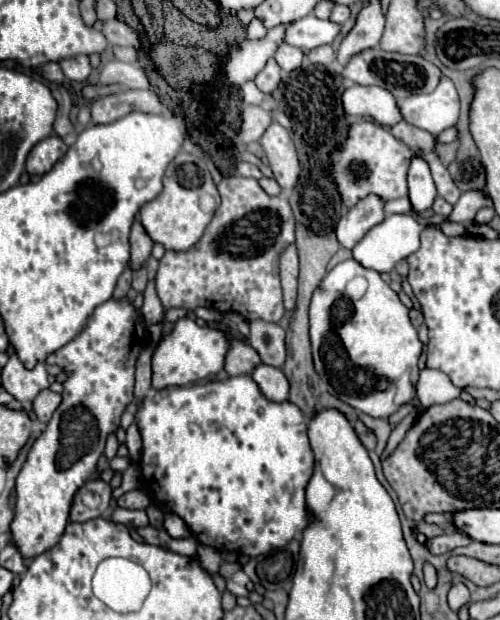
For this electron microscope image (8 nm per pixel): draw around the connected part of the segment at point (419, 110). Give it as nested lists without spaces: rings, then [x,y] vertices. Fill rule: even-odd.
[[[448,76],[440,78],[440,84],[432,94],[414,94],[412,98],[398,100],[400,112],[408,124],[414,124],[430,134],[438,136],[442,130],[456,126],[460,100],[454,82]]]

